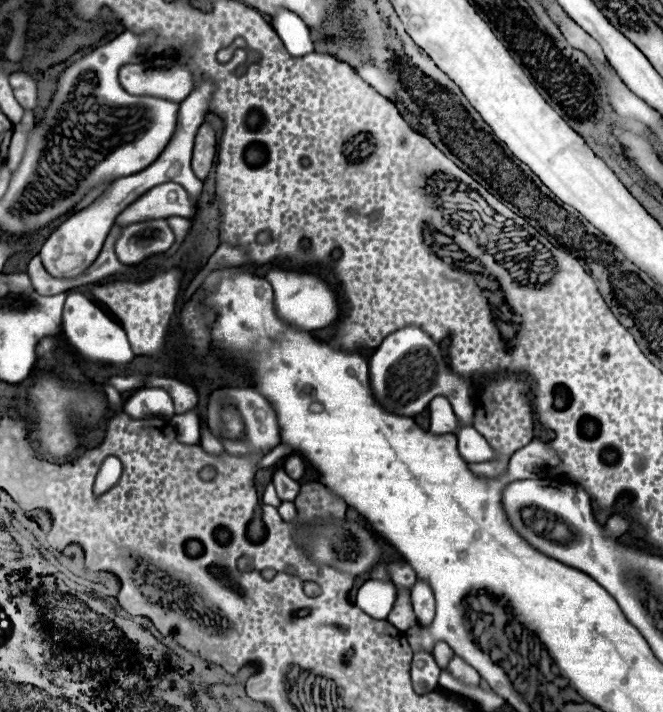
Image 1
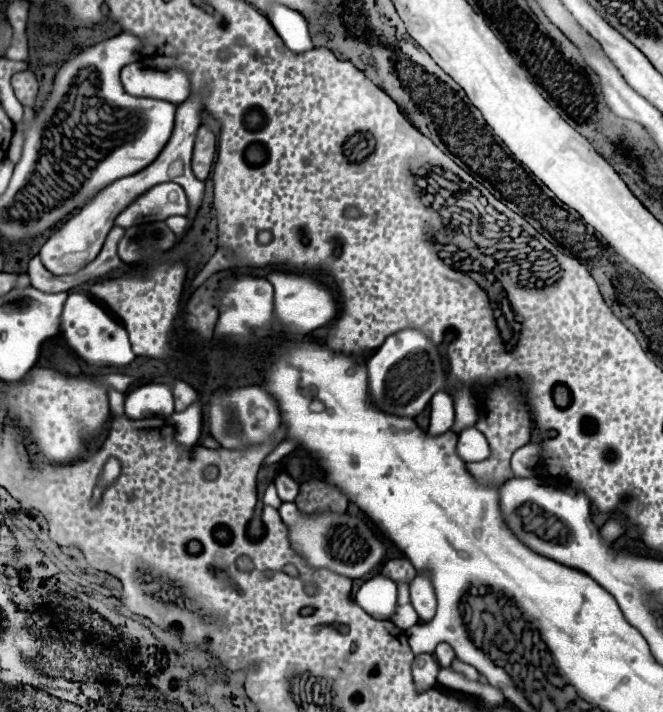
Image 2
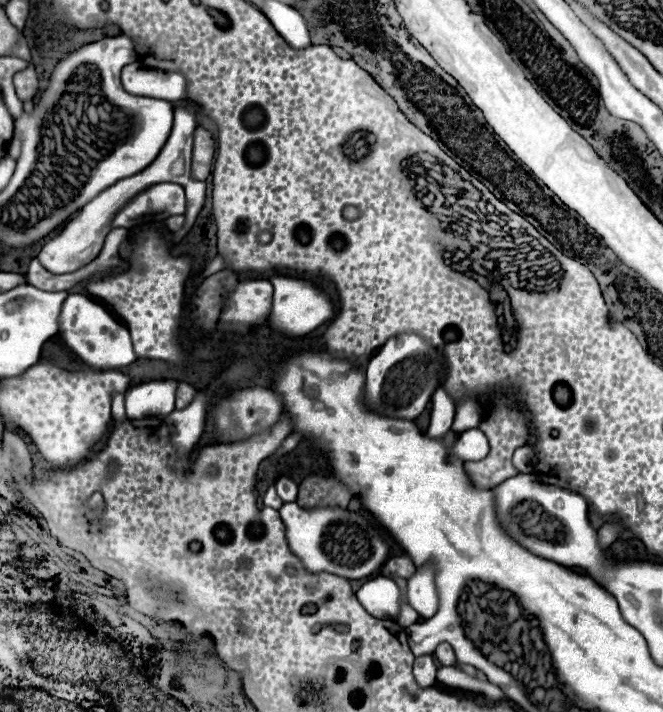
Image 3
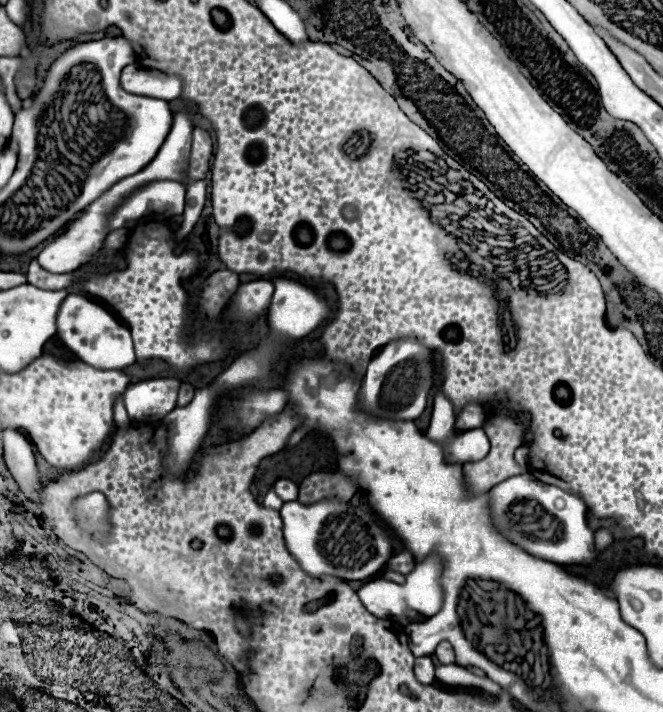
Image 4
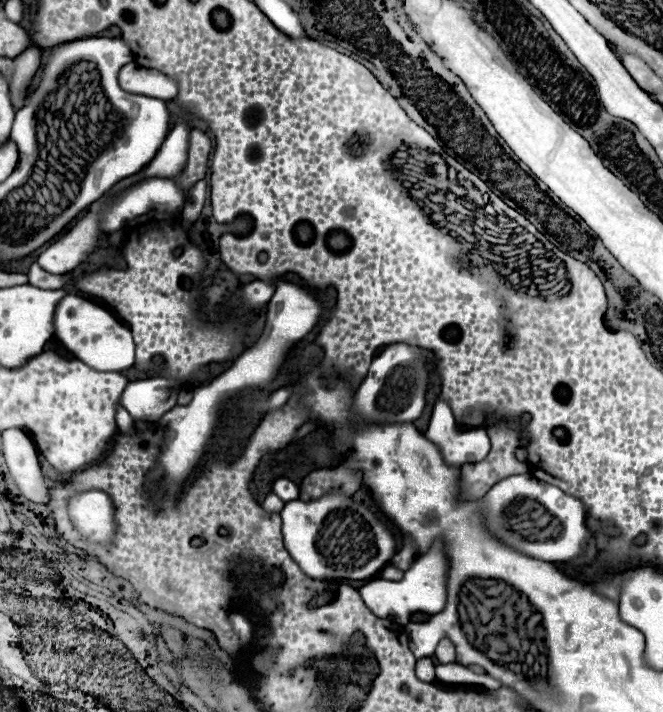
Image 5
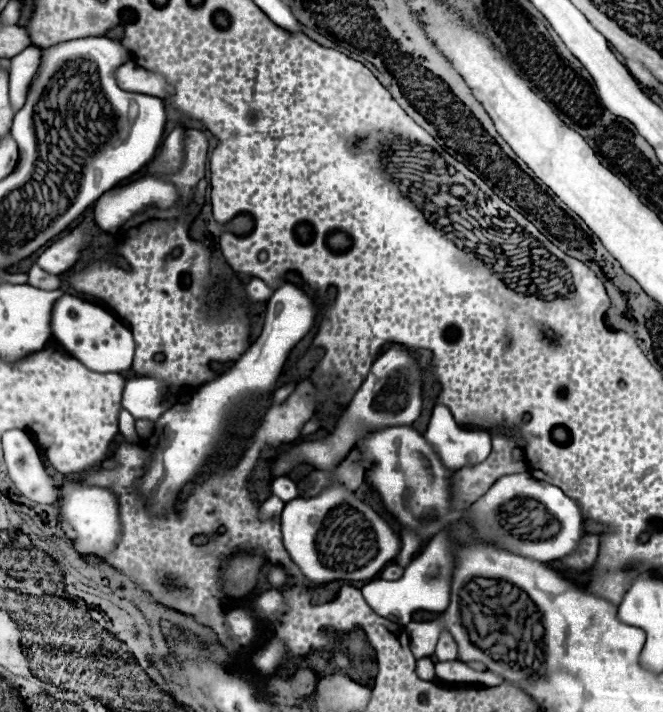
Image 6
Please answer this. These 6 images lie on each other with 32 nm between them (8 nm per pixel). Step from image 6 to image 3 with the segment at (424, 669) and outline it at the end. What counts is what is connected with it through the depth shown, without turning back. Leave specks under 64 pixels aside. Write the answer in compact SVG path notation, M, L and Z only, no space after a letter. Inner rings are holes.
M430 654L418 656L414 660L414 678L420 684L420 688L430 688L437 684L437 670L438 664L434 662L434 658Z

